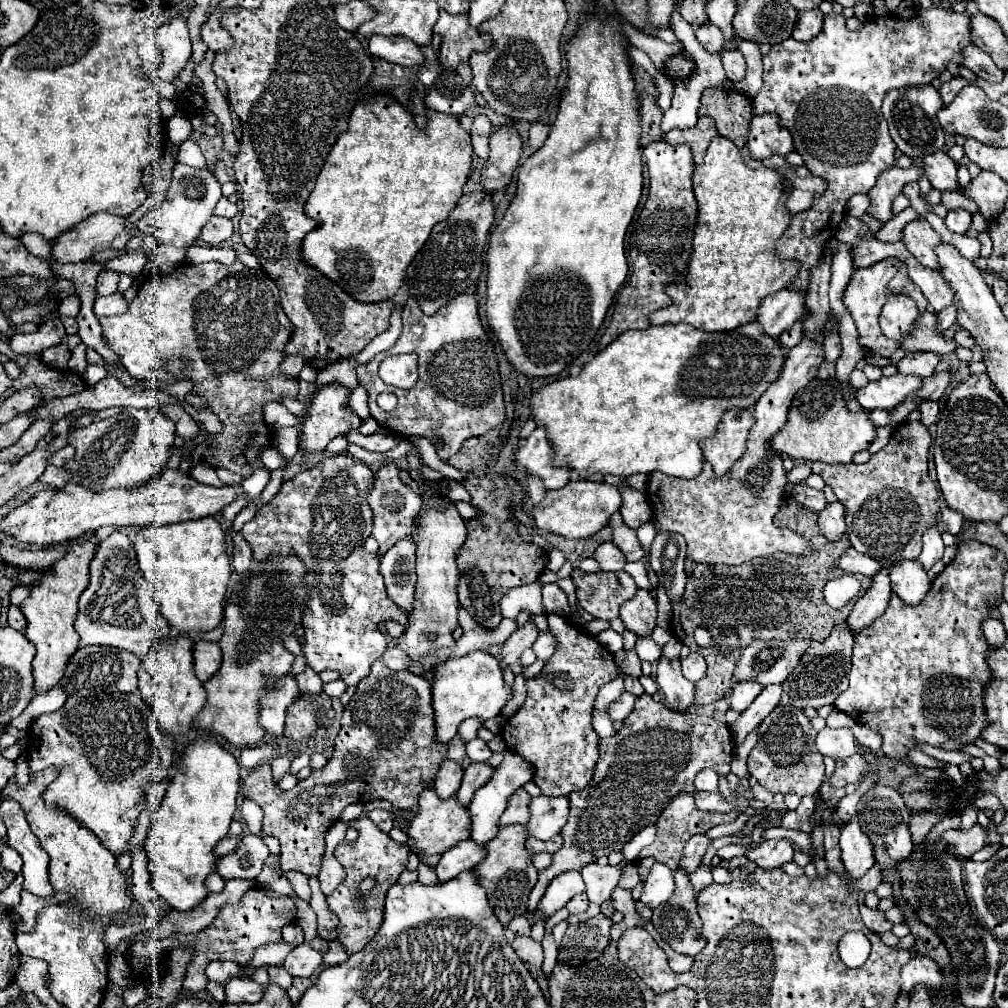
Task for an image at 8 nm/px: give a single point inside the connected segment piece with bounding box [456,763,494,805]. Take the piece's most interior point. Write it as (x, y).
(477, 775)

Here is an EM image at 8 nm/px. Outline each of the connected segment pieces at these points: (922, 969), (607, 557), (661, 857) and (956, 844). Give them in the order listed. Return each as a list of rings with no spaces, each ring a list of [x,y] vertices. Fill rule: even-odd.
[[[914,955],[904,967],[902,967],[902,993],[910,997],[910,993],[916,989],[916,985],[926,983],[932,987],[944,985],[944,975],[938,963],[934,959],[924,955]]]
[[[602,543],[596,553],[594,559],[600,563],[602,571],[622,571],[626,565],[626,557],[622,555],[622,551],[618,551],[618,547],[614,547],[614,543]]]
[[[682,793],[682,795],[676,795],[670,805],[662,811],[662,815],[658,817],[658,831],[656,831],[656,841],[650,845],[650,847],[644,847],[642,853],[640,853],[640,859],[642,857],[654,857],[656,861],[662,861],[666,863],[670,869],[678,869],[680,865],[680,859],[682,859],[682,849],[684,845],[688,843],[688,839],[696,833],[706,833],[708,829],[712,829],[714,825],[720,825],[720,823],[732,823],[737,818],[739,811],[730,811],[730,813],[710,813],[710,811],[702,811],[696,807],[694,803],[694,797],[690,793]]]
[[[978,823],[970,831],[962,829],[952,829],[942,835],[942,841],[946,845],[946,851],[954,857],[970,857],[974,851],[980,851],[988,841],[986,841],[986,831]]]

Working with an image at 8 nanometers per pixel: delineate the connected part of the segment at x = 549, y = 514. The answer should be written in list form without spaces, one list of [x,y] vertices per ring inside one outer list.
[[[588,479],[580,481],[568,481],[562,489],[548,491],[546,499],[534,507],[534,523],[542,531],[550,531],[556,535],[564,535],[568,539],[580,539],[580,537],[592,537],[602,527],[608,525],[610,515],[620,509],[622,497],[620,489],[608,483],[594,483]]]

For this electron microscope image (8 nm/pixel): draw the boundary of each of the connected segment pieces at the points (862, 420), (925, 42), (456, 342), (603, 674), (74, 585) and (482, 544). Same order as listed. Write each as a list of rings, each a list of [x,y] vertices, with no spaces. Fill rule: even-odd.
[[[812,379],[794,395],[788,423],[772,439],[772,449],[792,459],[850,463],[854,453],[868,449],[876,439],[876,425],[870,419],[870,411],[860,409],[854,413],[848,409],[848,395],[856,395],[856,391],[838,379]]]
[[[932,5],[924,11],[916,9],[914,17],[910,19],[902,19],[894,13],[888,13],[884,17],[872,15],[860,31],[848,31],[844,15],[828,13],[822,31],[812,41],[802,43],[790,37],[774,45],[768,55],[764,55],[764,85],[760,93],[752,99],[754,115],[772,111],[778,113],[780,125],[792,133],[794,147],[804,157],[806,167],[812,171],[812,175],[818,175],[828,181],[826,195],[818,197],[810,209],[794,215],[786,235],[778,241],[776,251],[780,259],[798,259],[802,263],[798,277],[792,281],[794,287],[806,291],[810,267],[818,263],[828,239],[834,237],[834,231],[846,213],[848,199],[856,193],[868,193],[874,187],[876,177],[884,169],[894,165],[896,143],[892,141],[886,119],[880,113],[882,97],[886,95],[886,91],[930,85],[934,79],[940,77],[940,73],[946,71],[946,63],[964,63],[962,49],[966,49],[968,45],[972,45],[970,13],[952,13]]]
[[[458,295],[450,305],[436,315],[422,315],[416,301],[410,297],[402,309],[402,335],[392,349],[378,353],[368,365],[356,369],[358,383],[368,391],[370,415],[380,427],[396,433],[402,439],[424,437],[432,441],[442,461],[458,453],[460,445],[470,437],[480,437],[504,421],[504,399],[500,387],[494,345],[478,319],[476,295]],[[400,353],[416,353],[420,357],[418,385],[410,391],[386,385],[378,377],[378,367],[386,357]],[[378,393],[392,393],[398,397],[394,411],[386,413],[376,405]]]
[[[548,615],[548,623],[558,639],[558,647],[542,673],[526,679],[526,701],[504,723],[502,739],[508,749],[534,765],[532,781],[542,789],[542,795],[566,795],[588,785],[600,757],[600,737],[592,729],[594,701],[598,689],[618,677],[618,669],[606,647],[582,633],[574,621],[560,615]]]
[[[96,537],[90,543],[68,541],[68,553],[64,559],[54,563],[52,571],[34,583],[32,595],[22,603],[22,613],[28,619],[26,639],[36,645],[36,657],[32,663],[34,675],[34,693],[46,693],[62,681],[66,663],[78,649],[78,633],[74,629],[76,613],[78,613],[78,597],[88,587],[88,565],[96,551]]]
[[[466,473],[460,483],[472,497],[470,505],[478,509],[482,515],[464,521],[468,537],[464,545],[456,551],[456,563],[460,569],[458,599],[468,609],[472,619],[478,621],[478,625],[486,629],[496,629],[502,621],[502,595],[508,593],[512,587],[538,581],[538,577],[548,565],[548,555],[544,547],[536,543],[526,543],[518,531],[520,521],[514,513],[516,509],[526,511],[526,491],[516,479],[500,473],[484,473],[480,477],[474,473]]]

